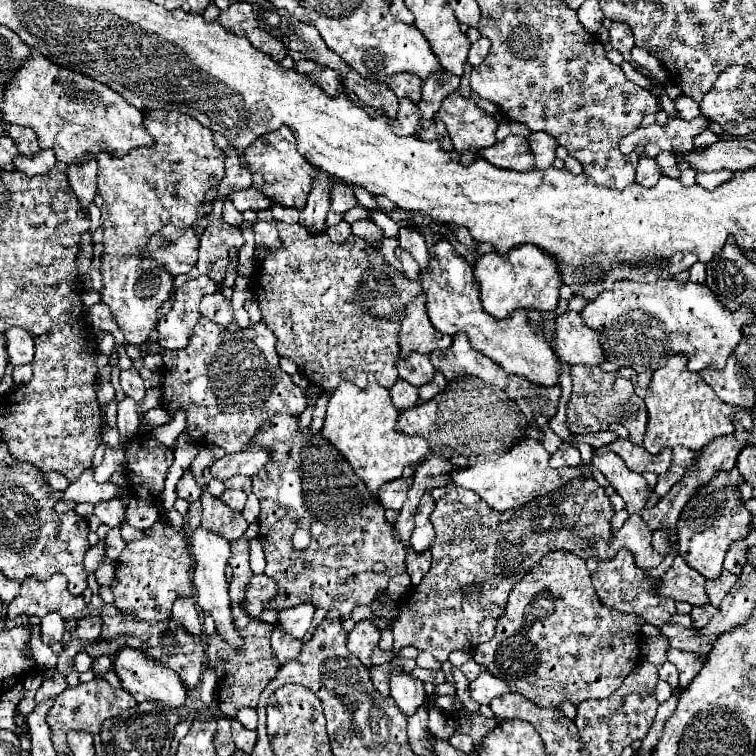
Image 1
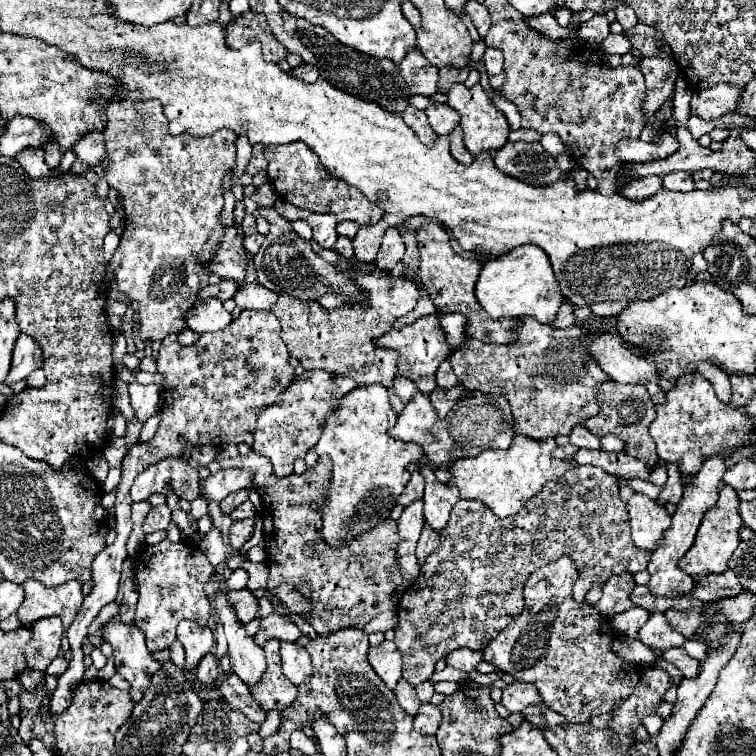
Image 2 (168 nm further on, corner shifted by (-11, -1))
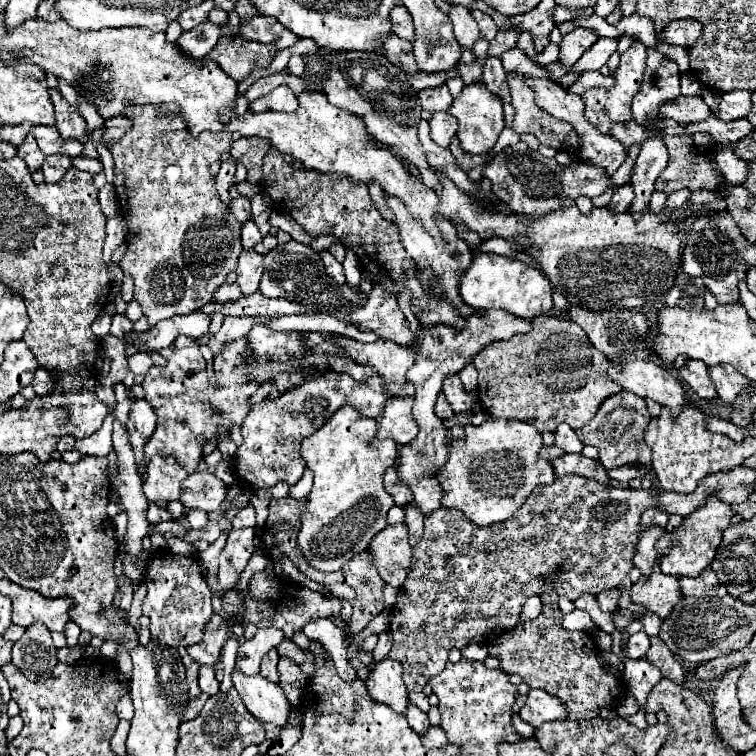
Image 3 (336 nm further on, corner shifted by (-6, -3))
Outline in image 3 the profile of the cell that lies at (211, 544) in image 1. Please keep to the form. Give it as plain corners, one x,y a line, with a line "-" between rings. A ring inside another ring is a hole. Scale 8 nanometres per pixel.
234,668
230,676
234,688
238,690
244,706
252,712
252,716
264,722
274,722
278,727
284,727
290,714
290,704
278,684
266,680
262,674
246,676
238,668

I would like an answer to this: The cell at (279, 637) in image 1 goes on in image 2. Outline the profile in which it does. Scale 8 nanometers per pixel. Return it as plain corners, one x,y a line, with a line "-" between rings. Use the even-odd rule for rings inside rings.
281,642
281,658
283,658
283,674
295,686
309,682
313,668
311,668
311,658
303,646
295,642

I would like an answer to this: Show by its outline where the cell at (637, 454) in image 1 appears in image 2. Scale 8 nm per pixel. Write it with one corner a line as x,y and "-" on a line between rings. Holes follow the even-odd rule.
577,450
573,454
573,460
577,464
591,464
591,466
599,466
601,470
609,472
609,474
615,474
619,478
641,478
641,480
647,480
649,478
649,472
651,472
651,466
647,466
645,462
625,454
625,452
619,452
619,454
607,454
607,452
601,452
601,450

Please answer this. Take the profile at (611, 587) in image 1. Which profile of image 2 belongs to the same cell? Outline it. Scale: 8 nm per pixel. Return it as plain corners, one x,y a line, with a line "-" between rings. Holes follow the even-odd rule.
623,572
621,576
611,576
603,586
603,596
595,604
595,610
599,610
599,614
603,616
615,616
629,610
633,606
633,602
629,600
633,586
635,580
629,572

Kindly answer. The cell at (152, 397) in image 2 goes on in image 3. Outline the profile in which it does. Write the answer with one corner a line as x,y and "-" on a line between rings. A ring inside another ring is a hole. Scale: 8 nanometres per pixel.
138,398
132,402
126,428
128,428
130,444
134,448
136,464
142,464
142,444
146,444
146,440
152,436
156,428
156,412
146,398

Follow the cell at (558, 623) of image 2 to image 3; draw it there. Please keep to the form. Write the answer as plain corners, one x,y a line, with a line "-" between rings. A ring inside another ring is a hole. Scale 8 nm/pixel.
550,586
542,592
542,612
534,620
518,622
516,628
506,630
490,646
490,656
500,660
506,674
518,674
530,688
540,688
562,700
568,720
598,718
602,708
614,710
618,700
626,696
622,680
600,666
594,638
588,632
566,630
562,626
564,614
558,608
558,592

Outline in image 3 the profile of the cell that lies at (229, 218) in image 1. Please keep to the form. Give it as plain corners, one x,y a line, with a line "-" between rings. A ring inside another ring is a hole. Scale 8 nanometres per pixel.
252,220
244,222
244,224
242,224
242,246
244,246
244,248
252,248
252,246
258,244
260,240
262,240
262,234
260,234
258,226
256,226

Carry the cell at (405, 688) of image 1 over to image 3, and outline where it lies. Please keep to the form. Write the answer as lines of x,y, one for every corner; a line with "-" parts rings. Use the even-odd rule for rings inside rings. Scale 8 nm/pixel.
430,726
422,736
422,744
426,748
442,748
446,746
446,732
442,726

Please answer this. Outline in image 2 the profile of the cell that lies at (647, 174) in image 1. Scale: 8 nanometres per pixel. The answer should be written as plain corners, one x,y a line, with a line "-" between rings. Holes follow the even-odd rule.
647,176
647,178
639,178
639,180
633,180
631,186
627,186
621,194
625,198
631,198
631,200
643,200
643,198
649,198
651,194
659,192
663,186
661,186
661,178
659,176

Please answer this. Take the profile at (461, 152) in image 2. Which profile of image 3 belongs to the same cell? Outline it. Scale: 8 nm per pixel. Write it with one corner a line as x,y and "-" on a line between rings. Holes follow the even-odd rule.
454,136
452,138
452,142
450,142
450,152
454,154
454,158
456,158
456,164
464,170
464,172
470,172
474,166
478,166
478,164
484,164
486,160
492,160
492,156
488,156
488,154
480,154
480,156
474,156
474,154
468,154
468,152
462,152
462,148
460,148
460,142
458,142
458,138

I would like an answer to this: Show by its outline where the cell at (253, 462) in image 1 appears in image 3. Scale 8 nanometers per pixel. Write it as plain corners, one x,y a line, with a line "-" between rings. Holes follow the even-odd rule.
206,470
190,474
184,480
182,488
182,504
186,508
200,508
204,512
220,510
220,504
226,500
228,494
228,486
214,474
208,474

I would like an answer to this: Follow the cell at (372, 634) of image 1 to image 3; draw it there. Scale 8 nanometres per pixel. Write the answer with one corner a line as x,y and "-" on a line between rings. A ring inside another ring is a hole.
384,658
370,668
366,678
370,696
376,702
390,706
394,712
404,714
408,704
408,692
402,680
402,666
394,658

